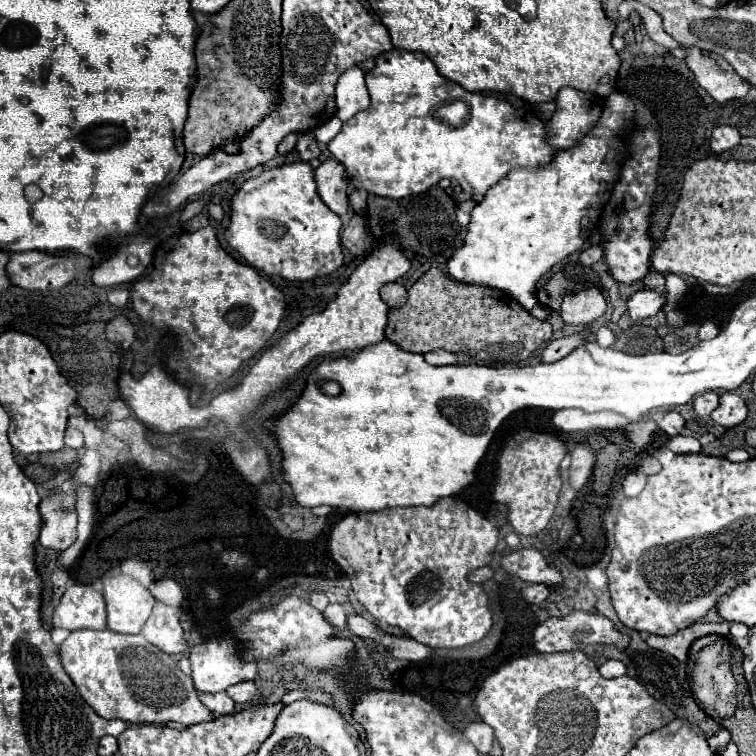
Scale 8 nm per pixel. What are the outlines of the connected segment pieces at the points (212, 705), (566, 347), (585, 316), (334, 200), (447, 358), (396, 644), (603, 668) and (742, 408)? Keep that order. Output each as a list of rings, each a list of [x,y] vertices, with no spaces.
[[[198,693],[198,697],[214,715],[230,715],[234,711],[234,701],[226,693]]]
[[[584,331],[584,333],[576,333],[576,335],[568,335],[568,337],[560,337],[560,339],[552,339],[540,353],[540,361],[542,363],[554,363],[554,361],[560,361],[562,357],[568,355],[568,351],[576,349],[590,333]]]
[[[592,285],[578,293],[568,293],[562,301],[560,315],[570,325],[584,325],[592,323],[594,319],[602,317],[606,311],[606,299],[598,285]]]
[[[328,159],[314,169],[314,179],[322,201],[336,215],[344,215],[348,211],[348,177],[344,165],[340,165],[336,159]]]
[[[436,349],[436,351],[430,351],[424,355],[424,359],[430,363],[430,365],[454,365],[458,363],[456,355],[454,353],[448,353],[444,349]]]
[[[382,635],[382,645],[384,649],[394,655],[396,659],[404,659],[404,661],[422,661],[430,657],[430,649],[422,643],[416,643],[414,639],[406,639],[406,637],[390,637],[390,635]]]
[[[608,659],[604,665],[600,665],[600,673],[608,679],[614,679],[614,677],[620,677],[626,673],[626,667],[622,661],[618,659]]]
[[[722,393],[720,405],[712,411],[712,421],[722,427],[734,427],[734,425],[740,425],[746,419],[746,415],[748,415],[748,409],[740,395]]]

